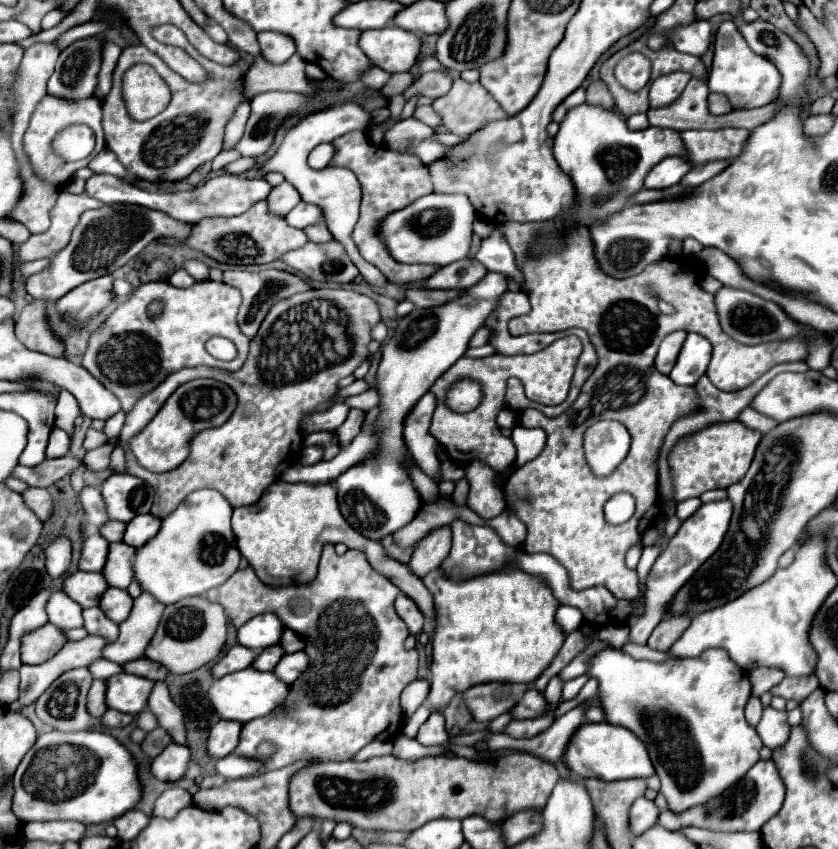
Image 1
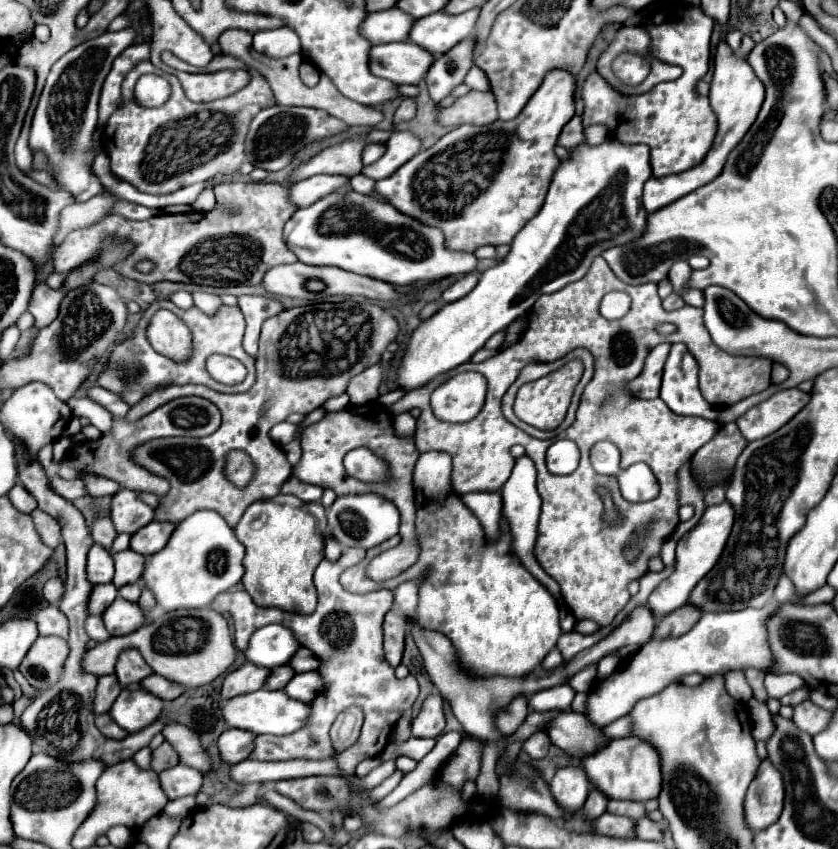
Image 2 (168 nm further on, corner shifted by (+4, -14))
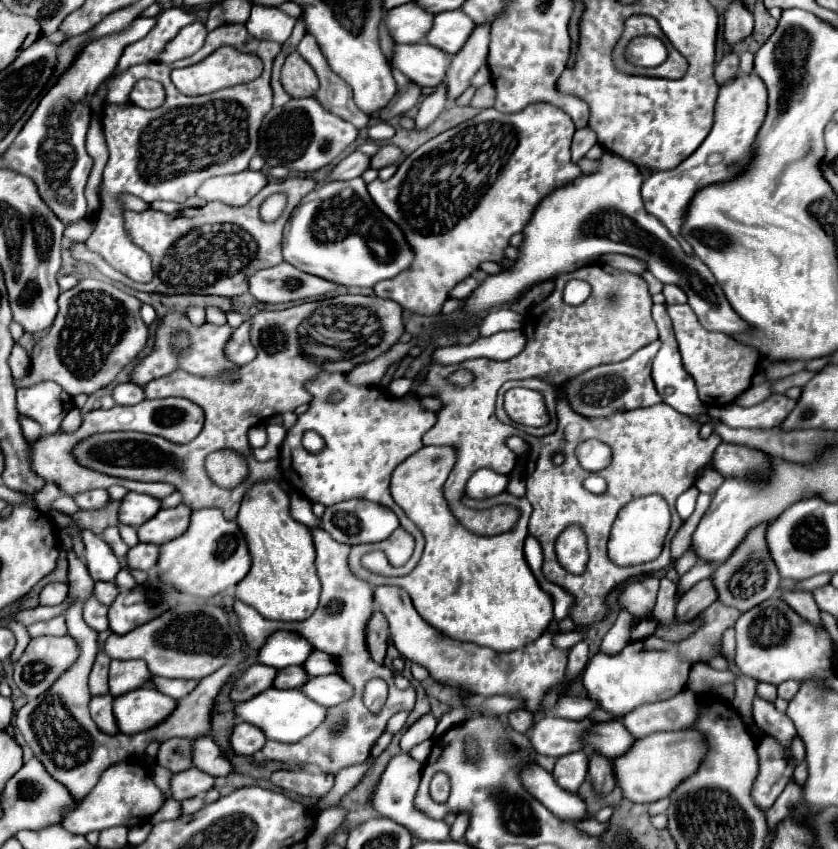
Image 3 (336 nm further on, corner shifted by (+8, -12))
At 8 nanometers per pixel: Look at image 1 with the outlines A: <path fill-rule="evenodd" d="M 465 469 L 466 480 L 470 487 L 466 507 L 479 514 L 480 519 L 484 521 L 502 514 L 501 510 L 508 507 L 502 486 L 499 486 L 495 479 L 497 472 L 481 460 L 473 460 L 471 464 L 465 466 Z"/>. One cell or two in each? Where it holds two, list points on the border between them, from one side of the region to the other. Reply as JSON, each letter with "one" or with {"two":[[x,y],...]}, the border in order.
{"A":"one"}

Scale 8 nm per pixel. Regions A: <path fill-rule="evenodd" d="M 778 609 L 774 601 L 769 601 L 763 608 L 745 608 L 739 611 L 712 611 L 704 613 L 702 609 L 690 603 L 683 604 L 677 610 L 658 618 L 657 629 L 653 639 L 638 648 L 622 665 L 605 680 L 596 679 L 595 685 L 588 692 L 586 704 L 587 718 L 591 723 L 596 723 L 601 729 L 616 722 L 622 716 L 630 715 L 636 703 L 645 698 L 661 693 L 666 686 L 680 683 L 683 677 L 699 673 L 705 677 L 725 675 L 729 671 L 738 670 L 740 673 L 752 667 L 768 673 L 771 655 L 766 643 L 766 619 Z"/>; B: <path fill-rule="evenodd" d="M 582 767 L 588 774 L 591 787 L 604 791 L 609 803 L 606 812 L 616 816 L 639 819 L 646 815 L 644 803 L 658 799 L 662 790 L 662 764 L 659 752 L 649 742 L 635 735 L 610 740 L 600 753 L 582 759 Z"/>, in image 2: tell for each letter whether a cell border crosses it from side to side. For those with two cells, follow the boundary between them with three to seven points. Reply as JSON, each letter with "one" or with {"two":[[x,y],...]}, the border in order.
{"A":{"two":[[704,613],[686,632],[677,636],[653,639]]},"B":{"two":[[610,799],[633,799],[643,803]]}}

